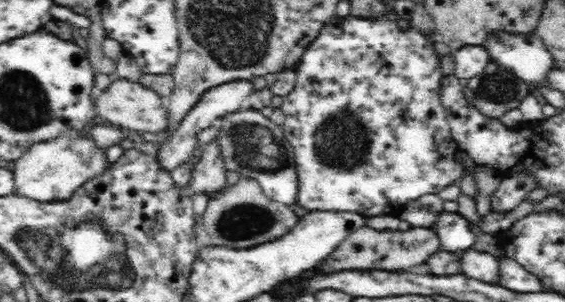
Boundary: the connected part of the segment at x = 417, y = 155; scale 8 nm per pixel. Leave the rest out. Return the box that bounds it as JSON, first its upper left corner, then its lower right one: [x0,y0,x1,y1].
[281,16,462,217]

